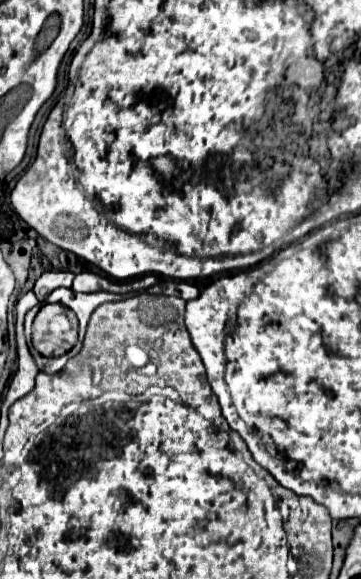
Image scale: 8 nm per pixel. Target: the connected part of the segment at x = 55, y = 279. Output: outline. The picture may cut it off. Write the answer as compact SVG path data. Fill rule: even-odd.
M47 271L47 273L43 273L39 279L37 279L37 283L35 283L35 287L33 287L33 293L37 295L37 299L39 299L39 303L45 303L45 299L47 299L47 295L53 291L53 289L57 289L57 287L71 287L71 283L73 283L73 273L71 271Z

